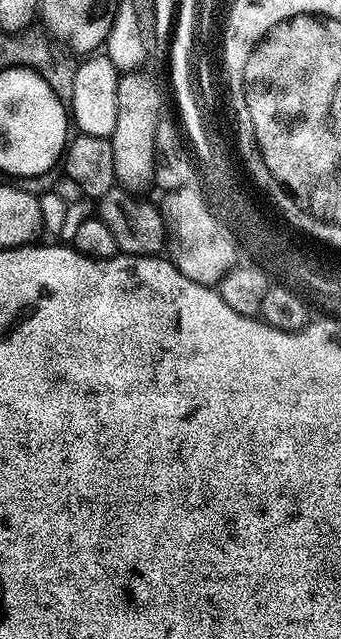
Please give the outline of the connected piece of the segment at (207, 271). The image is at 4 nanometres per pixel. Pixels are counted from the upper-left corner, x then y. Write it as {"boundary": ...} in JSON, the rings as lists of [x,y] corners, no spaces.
{"boundary":[[[194,184],[164,192],[162,197],[161,212],[163,222],[167,224],[170,260],[175,262],[181,275],[193,279],[193,283],[218,286],[223,277],[236,268],[237,242],[235,237],[226,234],[220,224],[213,219],[202,189]]]}

